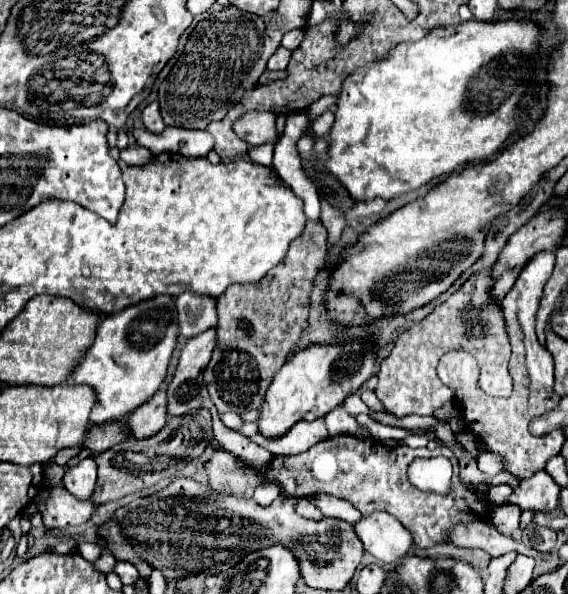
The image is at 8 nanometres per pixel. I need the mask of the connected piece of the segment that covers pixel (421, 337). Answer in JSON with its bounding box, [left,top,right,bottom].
[375,270,513,418]

